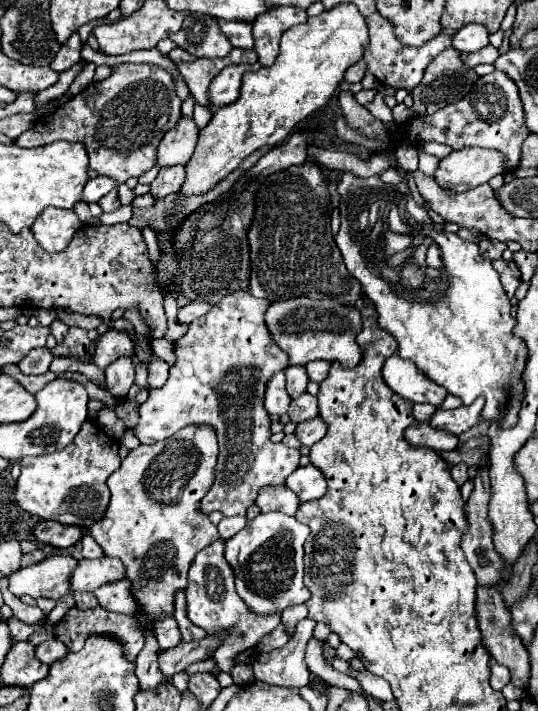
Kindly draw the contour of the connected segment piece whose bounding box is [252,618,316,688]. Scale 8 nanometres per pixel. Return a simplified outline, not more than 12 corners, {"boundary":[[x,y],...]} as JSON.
{"boundary":[[298,622],[286,648],[252,662],[256,680],[272,686],[306,686],[306,642],[316,622]]}

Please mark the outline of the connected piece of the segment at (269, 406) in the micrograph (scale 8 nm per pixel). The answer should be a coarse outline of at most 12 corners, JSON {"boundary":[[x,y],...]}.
{"boundary":[[284,372],[266,386],[266,410],[286,414],[292,398],[286,392]]}

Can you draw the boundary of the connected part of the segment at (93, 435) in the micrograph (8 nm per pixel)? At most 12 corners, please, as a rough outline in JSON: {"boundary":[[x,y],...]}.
{"boundary":[[86,420],[20,460],[18,506],[82,530],[108,508],[118,440]]}

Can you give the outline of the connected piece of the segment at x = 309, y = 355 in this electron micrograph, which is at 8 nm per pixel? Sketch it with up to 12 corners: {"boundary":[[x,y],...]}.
{"boundary":[[306,296],[268,308],[274,342],[298,360],[362,360],[356,306]]}

